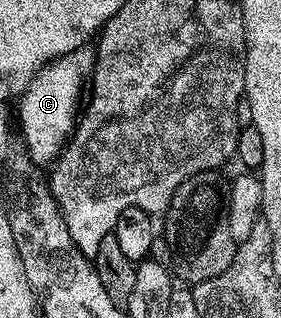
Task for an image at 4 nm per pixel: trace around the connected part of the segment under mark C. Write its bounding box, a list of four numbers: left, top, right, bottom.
[16,47,94,167]

